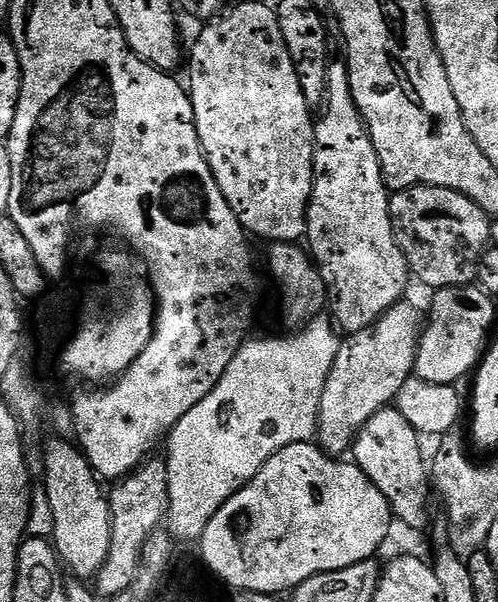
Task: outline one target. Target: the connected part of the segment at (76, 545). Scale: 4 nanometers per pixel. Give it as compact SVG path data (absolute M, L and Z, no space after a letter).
M69 440L51 441L46 449L44 488L52 507L54 551L73 576L94 579L104 567L112 543L110 498L107 490L102 490L103 482L91 467L90 460L77 444Z

